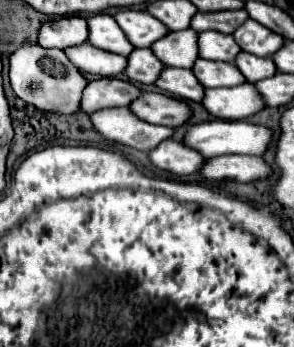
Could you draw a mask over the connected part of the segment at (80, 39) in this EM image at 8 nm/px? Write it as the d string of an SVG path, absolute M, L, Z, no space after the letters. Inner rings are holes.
M69 16L61 20L53 20L43 24L39 32L39 44L43 48L69 48L69 46L79 46L85 44L89 36L87 20L81 16Z

